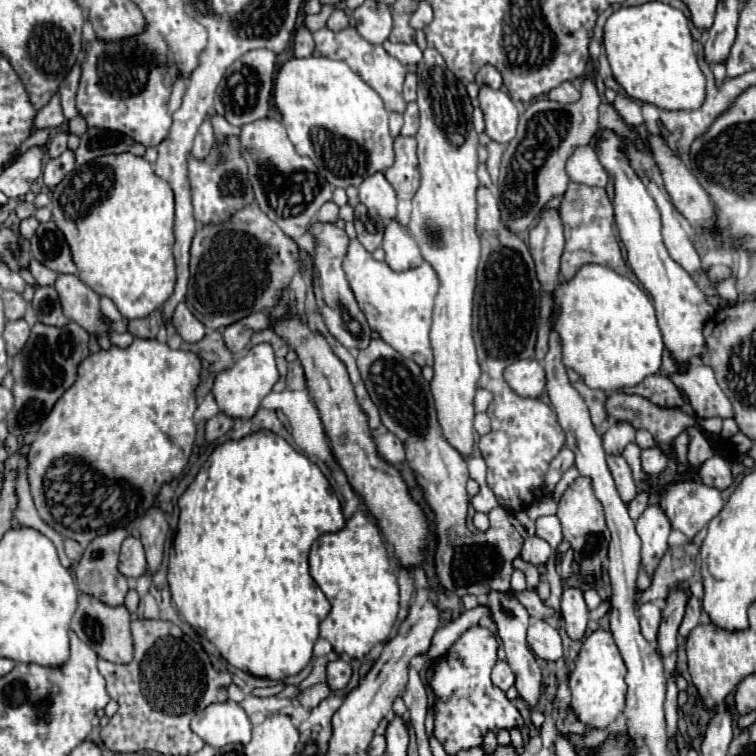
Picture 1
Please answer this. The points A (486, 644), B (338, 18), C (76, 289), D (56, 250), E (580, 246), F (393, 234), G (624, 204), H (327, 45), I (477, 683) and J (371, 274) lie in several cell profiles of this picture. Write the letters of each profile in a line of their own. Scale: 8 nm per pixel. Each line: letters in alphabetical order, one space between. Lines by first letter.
A I
B
C
D
E
F
G
H
J

